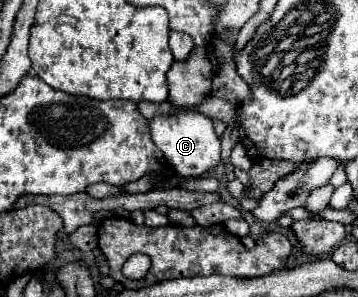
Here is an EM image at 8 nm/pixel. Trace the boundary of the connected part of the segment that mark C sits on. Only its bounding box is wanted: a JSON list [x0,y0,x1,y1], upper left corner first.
[149,112,221,178]

